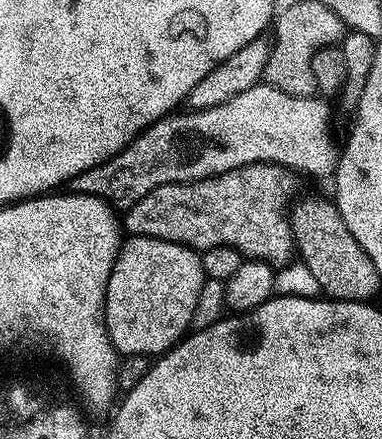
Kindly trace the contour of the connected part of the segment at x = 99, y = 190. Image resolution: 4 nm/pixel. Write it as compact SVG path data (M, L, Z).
M264 82L235 94L227 102L210 108L177 110L156 120L151 127L140 132L117 156L107 163L83 170L71 181L74 193L95 195L117 210L128 210L135 206L151 190L168 184L187 184L190 180L205 180L227 170L235 170L248 164L282 164L296 173L307 172L311 176L332 177L337 170L339 144L333 141L333 116L324 99L316 95L295 97Z

